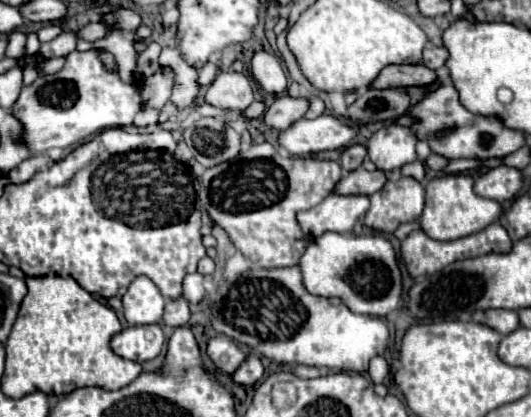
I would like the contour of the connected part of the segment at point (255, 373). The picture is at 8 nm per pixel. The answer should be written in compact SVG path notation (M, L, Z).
M249 353L247 359L233 373L233 381L239 383L239 385L253 385L261 377L263 377L263 365L261 365L261 359L255 353Z

